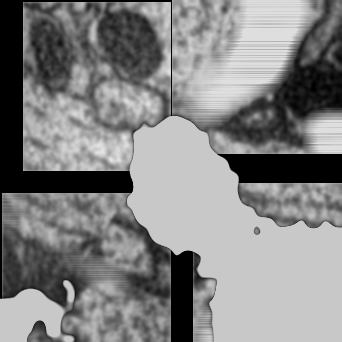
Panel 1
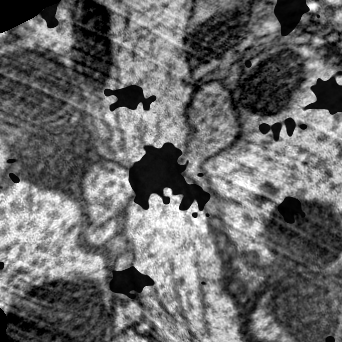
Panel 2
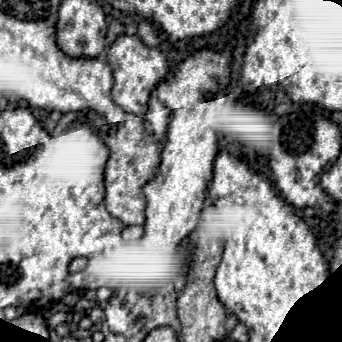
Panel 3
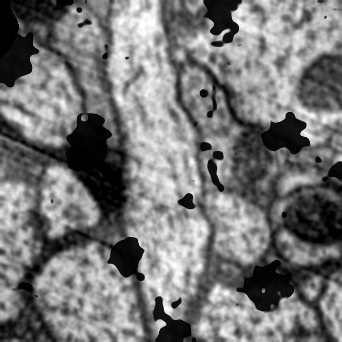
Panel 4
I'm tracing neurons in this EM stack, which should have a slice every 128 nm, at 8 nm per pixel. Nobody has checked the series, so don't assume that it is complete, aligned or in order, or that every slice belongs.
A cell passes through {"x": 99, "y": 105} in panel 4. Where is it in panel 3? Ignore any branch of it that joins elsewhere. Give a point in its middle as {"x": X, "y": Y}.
{"x": 203, "y": 319}

